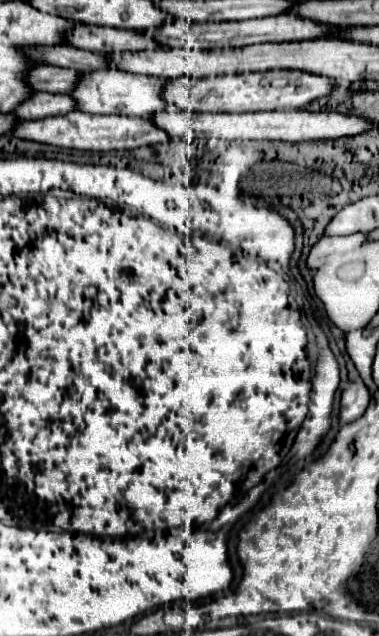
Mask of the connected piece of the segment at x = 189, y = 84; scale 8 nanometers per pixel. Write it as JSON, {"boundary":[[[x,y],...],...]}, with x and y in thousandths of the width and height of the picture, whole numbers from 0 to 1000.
{"boundary":[[[697,110],[549,123],[480,119],[449,126],[433,148],[454,164],[491,176],[686,176],[802,170],[807,164],[876,148],[887,135],[892,135],[887,126],[807,110]]]}

